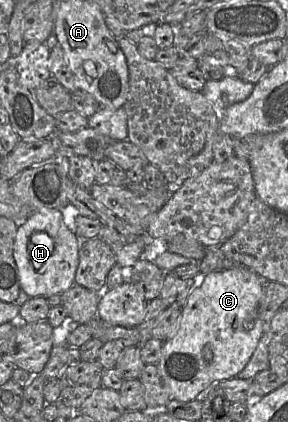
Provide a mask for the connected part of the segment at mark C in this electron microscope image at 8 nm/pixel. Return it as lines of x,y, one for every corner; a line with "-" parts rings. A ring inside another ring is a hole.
238,265
229,269
207,274
200,287
193,288
181,309
181,317
176,331
162,345
157,363
160,377
168,389
171,398
188,402
215,381
237,377
246,367
263,335
263,323
260,319
260,300
264,280
249,268
-
210,347
213,357
207,362
203,351

